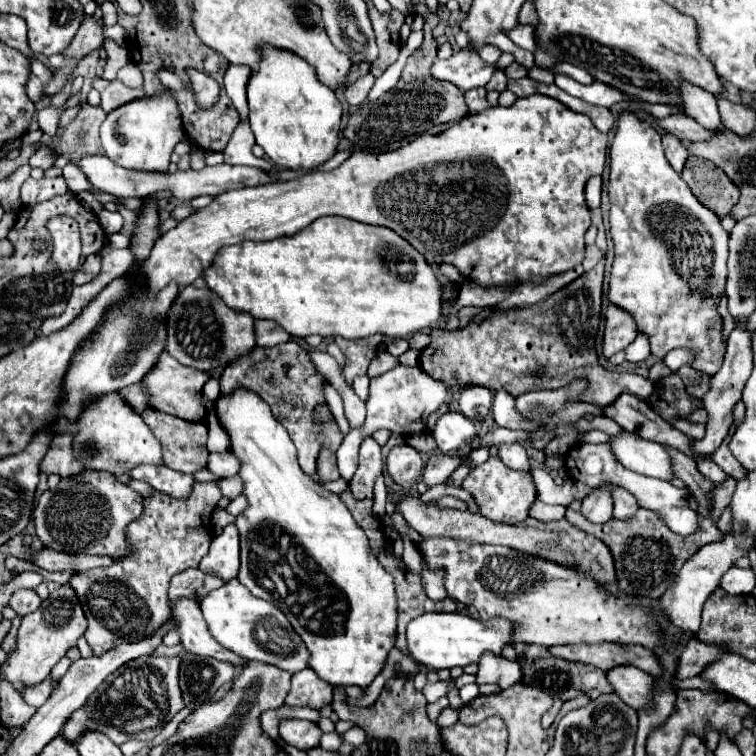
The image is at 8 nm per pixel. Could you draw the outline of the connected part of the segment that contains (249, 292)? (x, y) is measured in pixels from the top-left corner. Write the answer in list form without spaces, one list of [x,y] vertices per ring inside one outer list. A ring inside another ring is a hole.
[[[321,217],[317,221],[313,221],[307,229],[299,231],[293,237],[279,237],[275,241],[263,241],[263,243],[255,243],[255,241],[243,241],[239,245],[231,245],[231,247],[223,247],[217,257],[215,263],[205,271],[205,281],[207,287],[211,291],[215,291],[229,307],[237,309],[237,311],[247,311],[251,313],[255,319],[273,319],[277,321],[287,333],[291,335],[299,335],[299,337],[309,337],[309,335],[321,335],[321,337],[345,337],[345,339],[363,339],[375,333],[383,333],[389,339],[409,339],[419,331],[431,329],[433,325],[437,325],[443,317],[443,285],[435,279],[435,273],[431,269],[431,265],[427,265],[425,257],[413,249],[413,245],[409,245],[403,237],[399,237],[395,231],[387,229],[387,227],[375,227],[375,225],[367,225],[367,223],[357,223],[353,219],[345,219],[345,217]]]

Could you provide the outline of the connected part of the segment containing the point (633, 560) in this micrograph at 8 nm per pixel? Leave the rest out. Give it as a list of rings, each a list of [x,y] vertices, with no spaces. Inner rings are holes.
[[[725,477],[723,483],[715,485],[715,489],[711,491],[711,513],[709,515],[699,513],[699,529],[687,537],[673,533],[661,521],[661,517],[651,509],[639,509],[639,513],[635,517],[631,517],[631,521],[611,519],[611,521],[601,523],[601,525],[591,523],[583,513],[573,511],[573,509],[567,509],[565,517],[573,525],[583,529],[585,533],[591,533],[593,537],[601,539],[611,549],[613,559],[615,559],[619,595],[623,599],[627,599],[629,603],[647,605],[647,603],[657,603],[661,599],[661,595],[667,591],[667,587],[671,585],[671,581],[679,573],[681,565],[691,557],[691,553],[695,553],[695,549],[699,549],[699,545],[705,545],[705,543],[719,539],[717,523],[719,523],[723,509],[729,505],[729,501],[735,493],[735,483],[737,481],[733,477]]]

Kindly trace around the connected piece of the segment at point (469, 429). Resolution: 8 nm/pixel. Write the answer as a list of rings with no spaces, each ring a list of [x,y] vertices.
[[[447,411],[431,431],[437,441],[437,447],[443,453],[455,453],[461,445],[471,443],[477,435],[477,427],[471,419],[463,417],[461,413]]]

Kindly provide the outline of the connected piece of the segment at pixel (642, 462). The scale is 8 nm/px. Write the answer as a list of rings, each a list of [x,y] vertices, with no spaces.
[[[621,431],[609,439],[609,447],[619,463],[635,473],[665,481],[673,477],[667,451],[659,443],[641,439],[637,433]]]

